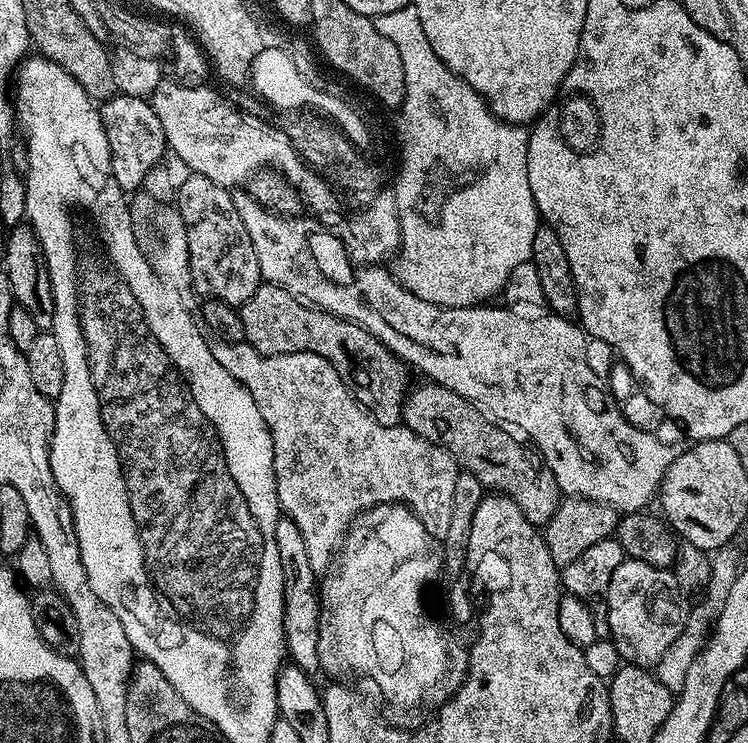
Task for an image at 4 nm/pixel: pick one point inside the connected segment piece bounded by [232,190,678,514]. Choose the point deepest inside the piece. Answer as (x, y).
(532, 371)

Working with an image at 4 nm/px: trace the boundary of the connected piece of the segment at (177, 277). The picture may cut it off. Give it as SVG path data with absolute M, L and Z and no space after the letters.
M140 190L131 197L130 211L136 229L136 241L154 274L175 292L187 293L192 288L190 246L186 246L186 224L182 222L180 209L171 203L160 204L150 194Z

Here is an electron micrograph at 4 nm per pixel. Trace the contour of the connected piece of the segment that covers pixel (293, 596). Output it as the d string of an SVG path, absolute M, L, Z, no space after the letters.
M282 518L274 526L274 542L278 542L278 558L282 562L284 579L284 647L286 656L304 672L316 674L321 671L318 656L320 593L318 574L310 566L310 554L306 554L306 542L298 534L298 526Z

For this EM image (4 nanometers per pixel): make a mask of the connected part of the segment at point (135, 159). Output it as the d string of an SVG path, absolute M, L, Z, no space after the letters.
M117 94L103 101L99 110L100 121L106 130L106 142L110 142L114 178L125 193L135 193L143 185L146 174L164 160L164 152L166 156L168 143L162 122L158 122L158 114L154 114L151 103L142 97Z

